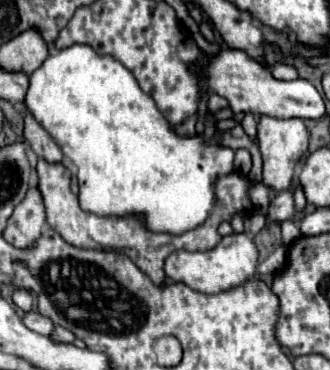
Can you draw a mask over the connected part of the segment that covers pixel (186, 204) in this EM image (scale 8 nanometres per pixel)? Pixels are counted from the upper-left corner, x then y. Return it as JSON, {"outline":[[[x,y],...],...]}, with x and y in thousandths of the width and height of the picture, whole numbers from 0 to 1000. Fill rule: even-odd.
{"outline":[[[224,119],[212,130],[182,135],[182,146],[152,151],[109,195],[91,200],[91,238],[79,249],[79,286],[103,308],[103,319],[133,341],[133,351],[182,389],[194,422],[218,432],[218,443],[236,454],[236,497],[242,497],[242,557],[261,573],[297,578],[297,584],[436,584],[436,605],[448,605],[448,622],[461,627],[509,627],[521,638],[539,638],[545,627],[570,627],[606,605],[642,578],[642,562],[655,557],[655,481],[673,470],[697,470],[709,459],[709,405],[685,400],[661,368],[642,378],[624,378],[618,362],[582,362],[582,368],[539,368],[527,341],[485,308],[467,270],[436,254],[400,205],[394,189],[382,189],[364,168],[352,168],[339,151],[297,151],[273,124],[261,119]]]}

